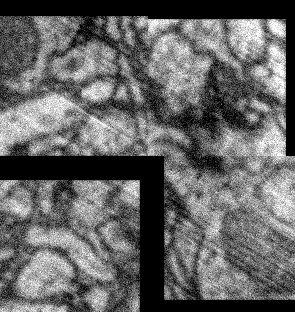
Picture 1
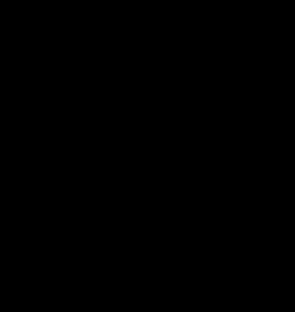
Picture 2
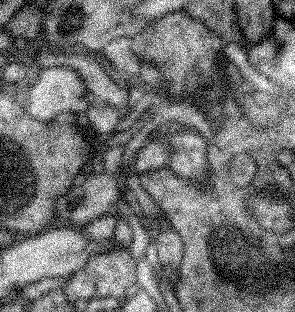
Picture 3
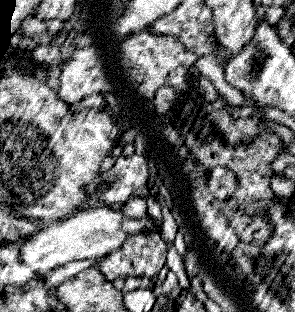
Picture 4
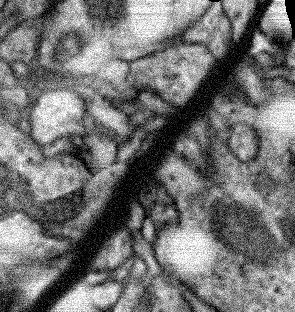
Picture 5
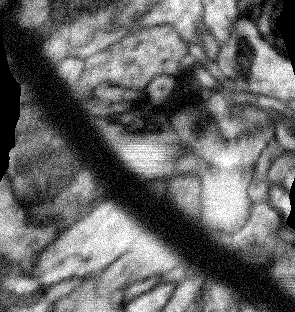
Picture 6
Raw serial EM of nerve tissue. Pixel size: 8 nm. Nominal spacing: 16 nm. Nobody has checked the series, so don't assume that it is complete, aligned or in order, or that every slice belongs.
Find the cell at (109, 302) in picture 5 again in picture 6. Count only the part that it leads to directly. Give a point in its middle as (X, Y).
(150, 303)

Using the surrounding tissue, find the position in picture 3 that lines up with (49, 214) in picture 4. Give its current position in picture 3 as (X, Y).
(28, 226)

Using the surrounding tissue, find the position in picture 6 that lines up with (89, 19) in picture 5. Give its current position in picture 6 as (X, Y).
(50, 14)

